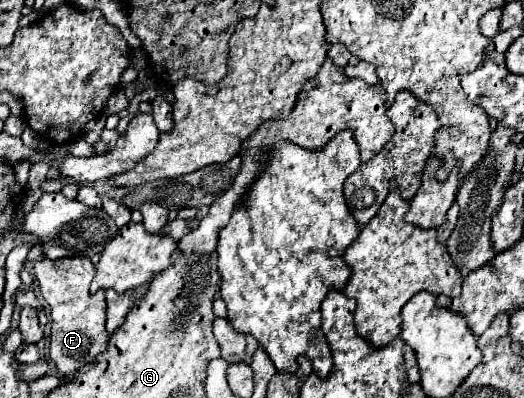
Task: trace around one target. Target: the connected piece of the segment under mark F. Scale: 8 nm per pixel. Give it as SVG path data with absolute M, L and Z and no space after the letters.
M85 256L63 258L63 260L39 260L35 262L35 278L39 290L49 306L51 316L51 360L55 362L61 376L71 378L79 368L93 364L101 352L107 350L109 334L105 330L105 292L91 294L89 284L95 276L95 266Z

